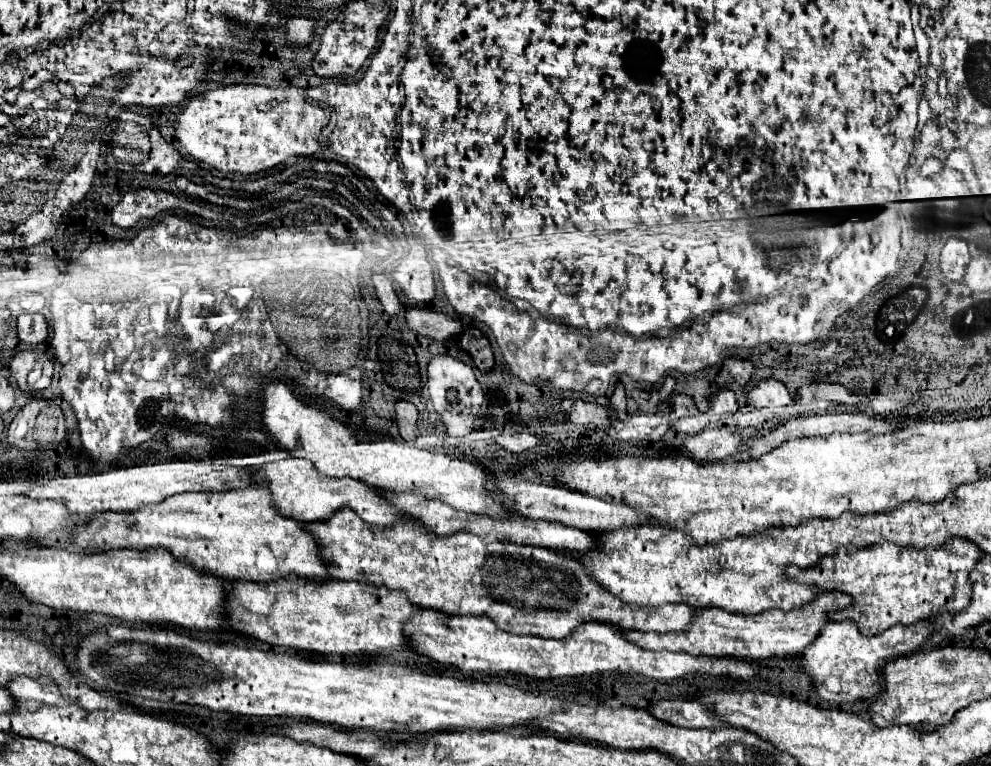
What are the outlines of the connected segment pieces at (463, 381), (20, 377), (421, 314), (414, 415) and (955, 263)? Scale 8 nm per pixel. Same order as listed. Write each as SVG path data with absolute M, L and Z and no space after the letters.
M434 356L428 364L428 390L432 404L440 414L442 410L448 410L446 392L450 388L458 392L458 402L464 408L478 410L484 402L484 390L468 364L452 356Z
M22 350L10 362L10 372L24 392L44 390L52 382L52 362L40 350Z
M410 308L406 310L406 320L408 326L422 336L428 336L430 340L438 342L450 342L456 336L462 334L462 324L448 314L442 312L432 312L432 310L422 310L422 308Z
M400 400L396 404L396 420L398 420L398 428L404 440L414 440L416 438L416 424L418 424L418 410L412 402Z
M954 236L948 238L942 248L942 256L940 256L942 272L946 274L946 278L960 282L964 278L968 262L970 262L968 242L962 238L954 238Z

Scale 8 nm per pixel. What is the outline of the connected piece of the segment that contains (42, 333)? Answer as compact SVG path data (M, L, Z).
M42 314L18 316L18 338L28 346L38 346L48 338L48 324Z

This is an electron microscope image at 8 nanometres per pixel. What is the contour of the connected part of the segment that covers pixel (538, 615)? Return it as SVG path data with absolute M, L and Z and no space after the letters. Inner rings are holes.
M340 510L330 522L304 526L318 536L322 556L328 560L334 580L356 580L406 590L418 606L452 616L488 616L498 628L512 634L560 640L592 620L624 630L684 632L698 610L690 604L660 608L624 604L612 592L608 594L578 558L550 548L506 544L504 550L492 550L468 532L436 536L414 530L414 526L374 530L374 526L366 526L352 510Z

